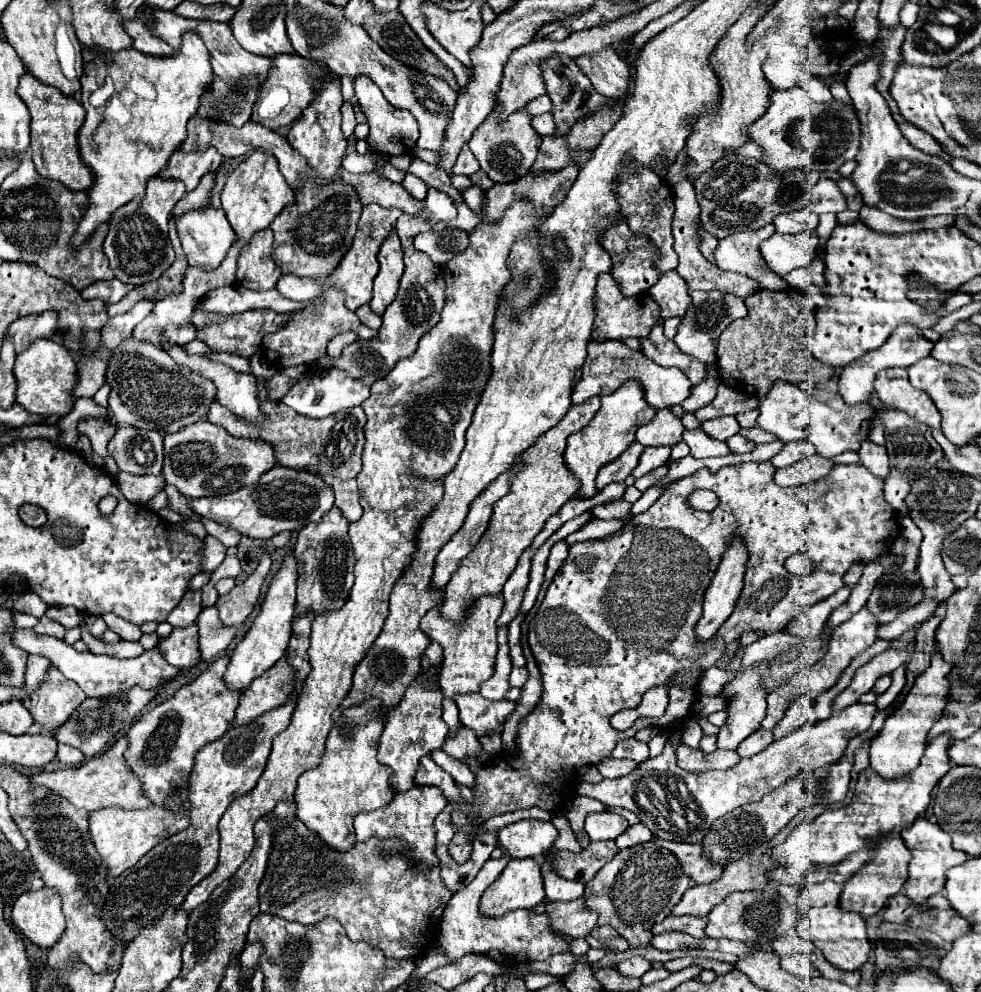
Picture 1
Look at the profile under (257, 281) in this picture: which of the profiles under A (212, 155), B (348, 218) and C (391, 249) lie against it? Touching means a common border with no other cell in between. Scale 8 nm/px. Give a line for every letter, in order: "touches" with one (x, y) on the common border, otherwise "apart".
A: apart
B: touches (271, 253)
C: apart

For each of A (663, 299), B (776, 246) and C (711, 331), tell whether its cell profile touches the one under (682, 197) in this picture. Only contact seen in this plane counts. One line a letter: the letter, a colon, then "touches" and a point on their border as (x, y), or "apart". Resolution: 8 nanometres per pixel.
A: touches (683, 278)
B: apart
C: touches (720, 291)

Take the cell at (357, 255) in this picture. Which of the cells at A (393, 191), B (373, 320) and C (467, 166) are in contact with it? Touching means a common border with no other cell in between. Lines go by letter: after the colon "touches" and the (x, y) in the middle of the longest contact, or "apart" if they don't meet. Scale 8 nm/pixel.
A: touches (384, 206)
B: touches (362, 305)
C: apart

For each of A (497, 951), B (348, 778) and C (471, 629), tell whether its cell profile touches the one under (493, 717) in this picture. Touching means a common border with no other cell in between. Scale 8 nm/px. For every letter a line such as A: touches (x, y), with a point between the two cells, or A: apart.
A: apart
B: apart
C: touches (466, 693)

